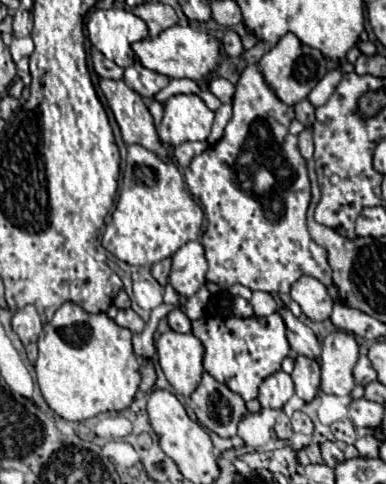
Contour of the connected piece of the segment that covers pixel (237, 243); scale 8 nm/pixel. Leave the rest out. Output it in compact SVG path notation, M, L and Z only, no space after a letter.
M249 64L243 70L235 88L233 116L225 126L223 138L215 142L211 150L195 156L185 168L185 182L207 216L207 228L201 238L205 258L209 262L207 280L221 288L243 284L251 290L277 294L287 294L301 276L313 276L321 284L331 286L333 282L327 252L311 240L305 224L307 206L311 202L309 176L305 160L297 148L297 136L289 134L287 128L295 118L295 112L291 106L281 104L281 100L273 96L273 90L265 84L257 64Z

